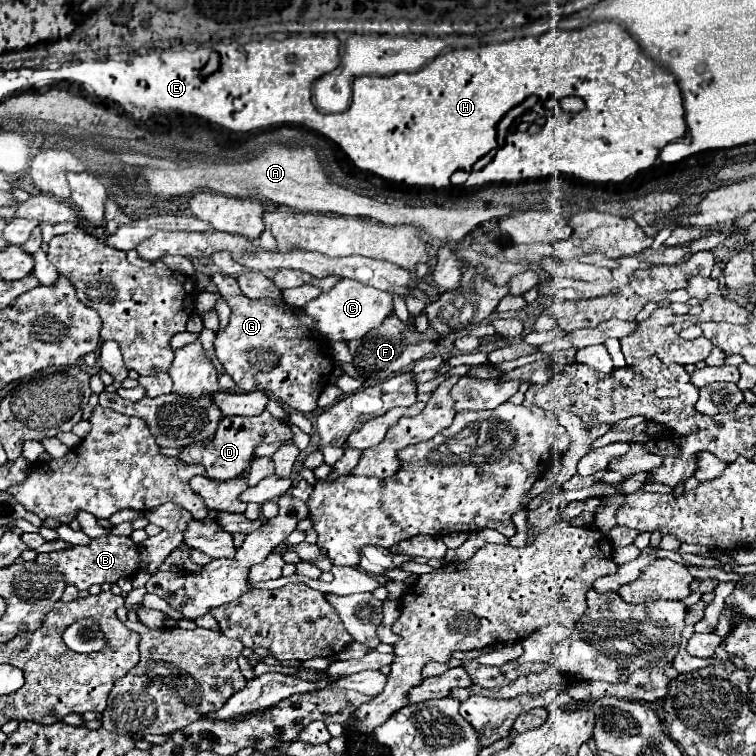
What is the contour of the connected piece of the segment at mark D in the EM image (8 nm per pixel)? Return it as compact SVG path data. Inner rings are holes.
M263 411L257 417L223 417L213 439L207 445L187 445L181 449L179 459L187 463L199 463L205 467L205 477L211 477L215 481L229 481L235 477L241 477L255 453L255 447L259 443L275 443L283 439L293 439L293 433L287 423L277 421L269 411Z

